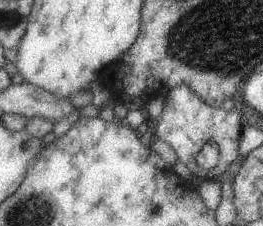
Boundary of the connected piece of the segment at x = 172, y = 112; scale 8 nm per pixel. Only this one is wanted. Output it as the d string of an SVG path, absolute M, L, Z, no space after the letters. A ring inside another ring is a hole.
M185 84L175 86L170 89L165 98L168 101L163 105L160 118L156 120L156 130L154 134L161 141L164 141L177 156L180 161L191 172L195 179L216 179L228 167L231 162L239 158L237 149L237 137L240 134L242 126L240 125L240 114L229 105L213 107L206 104L193 90L190 90ZM214 140L217 146L217 165L213 170L203 169L197 163L194 157L206 142Z

